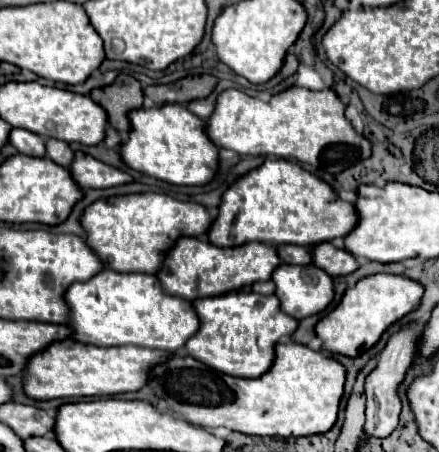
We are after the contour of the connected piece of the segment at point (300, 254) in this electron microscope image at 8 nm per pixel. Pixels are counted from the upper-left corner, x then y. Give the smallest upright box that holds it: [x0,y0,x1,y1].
[277,244,311,264]

